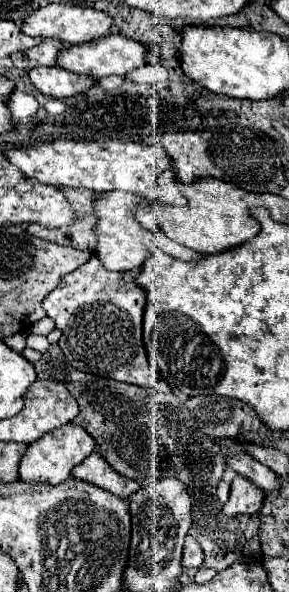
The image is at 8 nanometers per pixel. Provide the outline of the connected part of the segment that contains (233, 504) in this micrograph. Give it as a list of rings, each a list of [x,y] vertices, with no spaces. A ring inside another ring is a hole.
[[[236,477],[232,481],[230,489],[230,499],[224,505],[224,515],[226,517],[240,517],[242,513],[246,515],[256,515],[264,503],[264,493],[258,489],[254,483],[250,483],[244,477]]]

